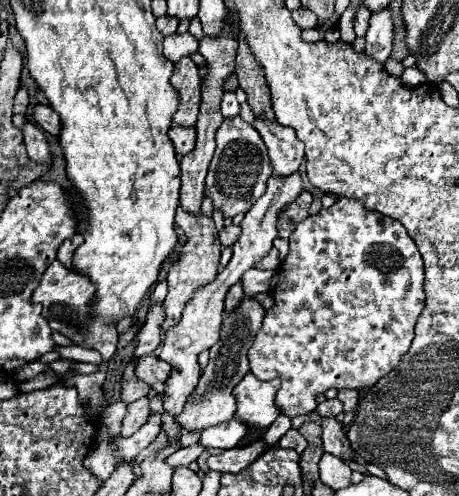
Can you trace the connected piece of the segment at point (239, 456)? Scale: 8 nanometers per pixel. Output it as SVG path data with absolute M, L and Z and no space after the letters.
M256 441L252 445L246 447L236 447L236 449L228 449L220 455L210 455L206 465L212 471L220 471L220 473L238 473L244 467L248 467L254 459L258 459L268 447L262 441Z

